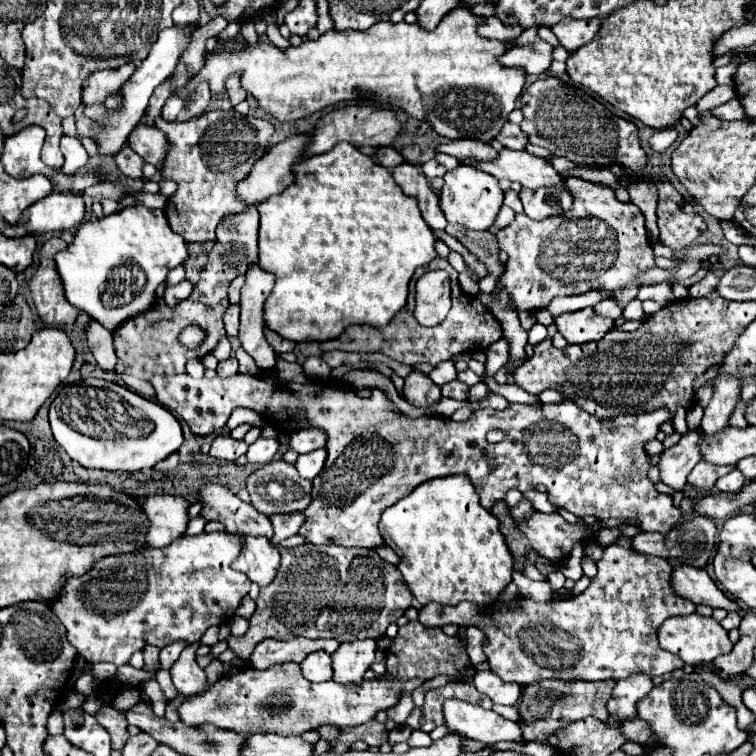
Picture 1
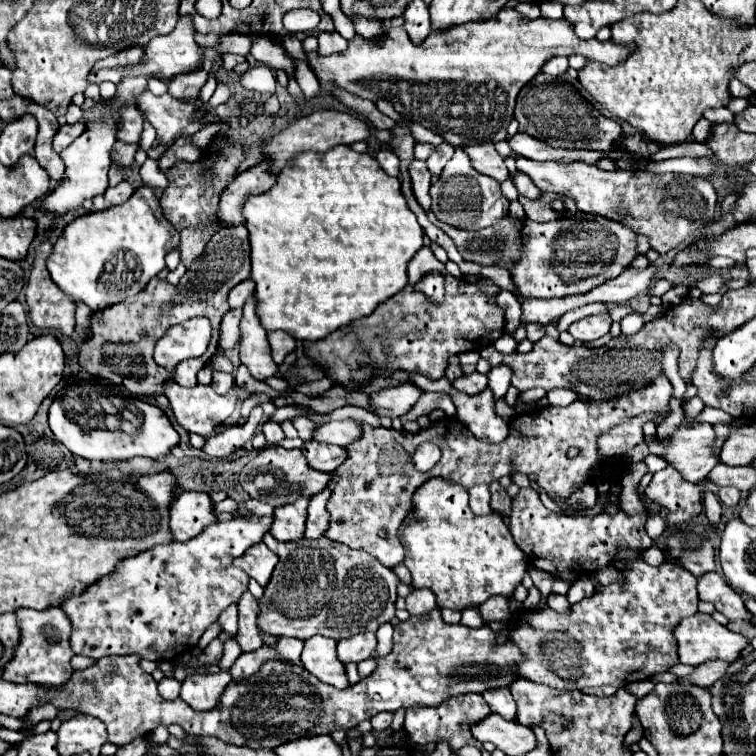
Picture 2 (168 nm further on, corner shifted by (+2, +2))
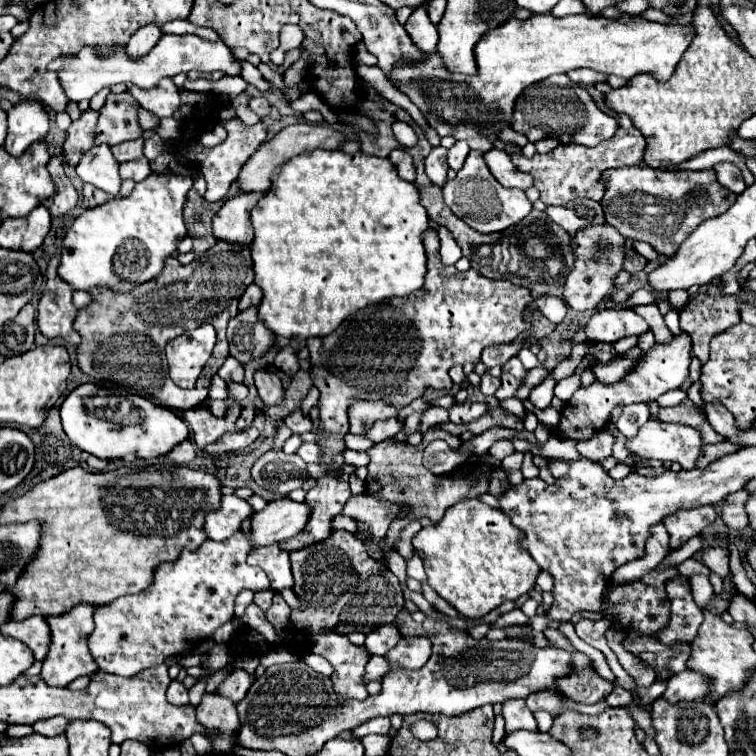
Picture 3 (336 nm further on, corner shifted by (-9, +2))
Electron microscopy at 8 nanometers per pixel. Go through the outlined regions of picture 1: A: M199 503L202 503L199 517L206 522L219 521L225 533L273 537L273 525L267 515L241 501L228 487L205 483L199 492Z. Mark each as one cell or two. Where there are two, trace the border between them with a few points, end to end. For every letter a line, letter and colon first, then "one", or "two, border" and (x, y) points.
A: one

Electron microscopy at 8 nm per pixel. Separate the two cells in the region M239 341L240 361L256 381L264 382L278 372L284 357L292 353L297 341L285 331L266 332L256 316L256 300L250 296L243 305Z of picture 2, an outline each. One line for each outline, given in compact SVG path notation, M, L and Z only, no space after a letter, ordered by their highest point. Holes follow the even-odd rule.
M250 296L243 305L239 341L240 361L256 381L264 382L275 375L279 368L274 363L267 332L256 316L256 300Z
M269 331L267 339L270 344L272 359L276 366L282 365L284 357L292 353L296 348L297 341L285 331Z

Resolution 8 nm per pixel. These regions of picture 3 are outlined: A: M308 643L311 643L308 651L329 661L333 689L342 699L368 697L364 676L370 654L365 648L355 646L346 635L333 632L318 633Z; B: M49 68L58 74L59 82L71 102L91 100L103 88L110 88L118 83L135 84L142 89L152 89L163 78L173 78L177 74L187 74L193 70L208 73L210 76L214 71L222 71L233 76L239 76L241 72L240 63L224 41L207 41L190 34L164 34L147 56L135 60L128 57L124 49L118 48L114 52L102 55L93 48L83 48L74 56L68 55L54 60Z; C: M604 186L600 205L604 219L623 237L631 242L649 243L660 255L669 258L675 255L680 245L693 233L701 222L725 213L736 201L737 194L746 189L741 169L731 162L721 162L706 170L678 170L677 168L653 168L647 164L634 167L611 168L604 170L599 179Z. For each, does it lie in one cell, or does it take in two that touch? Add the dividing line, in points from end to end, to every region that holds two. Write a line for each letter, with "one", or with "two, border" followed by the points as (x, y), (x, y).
A: one
B: one
C: two, border (712, 168), (717, 181), (736, 194)

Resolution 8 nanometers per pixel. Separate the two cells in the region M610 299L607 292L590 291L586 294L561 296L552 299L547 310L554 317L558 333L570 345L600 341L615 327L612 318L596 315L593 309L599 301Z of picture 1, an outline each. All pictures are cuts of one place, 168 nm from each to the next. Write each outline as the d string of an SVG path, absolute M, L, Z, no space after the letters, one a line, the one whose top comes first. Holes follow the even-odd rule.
M590 291L586 294L561 296L561 298L552 299L547 305L547 310L552 314L552 317L558 317L558 315L572 313L586 307L594 307L594 305L603 299L610 299L607 292Z
M593 307L558 315L554 317L553 323L570 345L600 341L615 327L612 318L596 315Z

